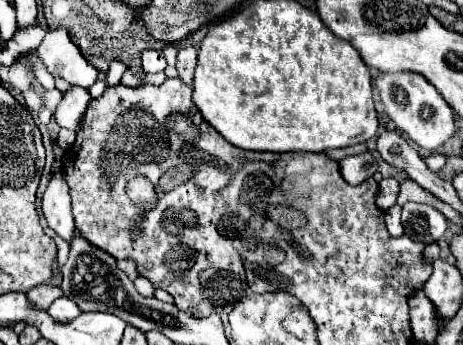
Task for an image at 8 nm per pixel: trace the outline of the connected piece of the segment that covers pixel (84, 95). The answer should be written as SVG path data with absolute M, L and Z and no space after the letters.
M72 85L54 111L54 119L60 127L76 131L78 123L82 123L82 111L86 111L86 103L90 101L90 93L86 87Z

